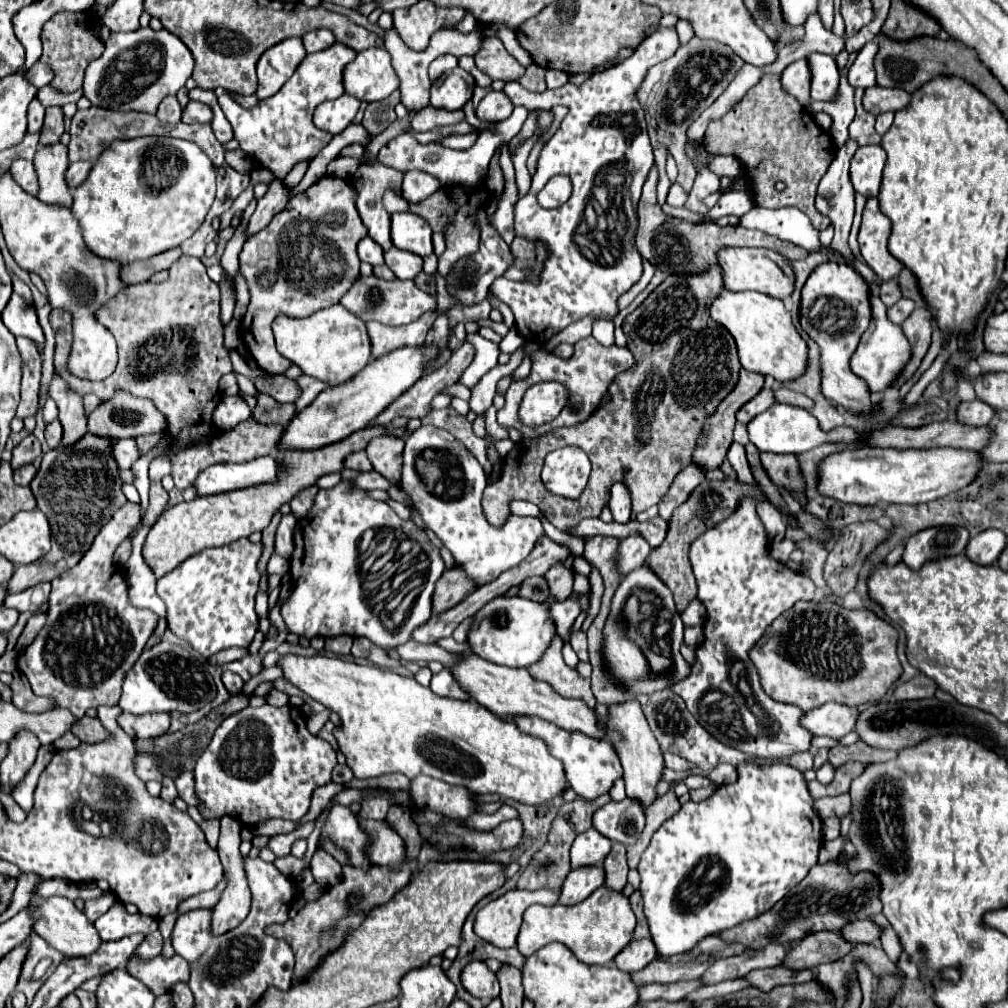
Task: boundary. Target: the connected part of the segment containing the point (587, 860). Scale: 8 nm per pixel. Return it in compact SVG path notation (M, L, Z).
M589 829L575 837L571 847L571 867L585 867L593 863L603 863L611 851L611 841L597 829Z

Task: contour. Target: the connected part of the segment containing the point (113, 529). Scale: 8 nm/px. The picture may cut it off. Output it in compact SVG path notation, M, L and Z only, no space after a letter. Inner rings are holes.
M127 501L121 511L117 511L109 523L101 527L97 533L93 545L89 551L83 555L83 559L65 575L59 575L57 579L51 581L51 597L49 597L49 611L47 611L47 623L35 637L35 641L21 653L17 659L17 669L29 679L31 689L35 695L54 696L57 708L66 708L77 718L81 719L87 709L99 707L99 705L109 705L113 707L119 697L121 697L121 683L125 673L135 665L139 659L147 639L151 637L155 625L157 625L157 615L147 611L147 609L137 609L129 603L127 597L127 581L113 565L113 553L117 545L129 535L129 531L139 523L141 519L141 505Z

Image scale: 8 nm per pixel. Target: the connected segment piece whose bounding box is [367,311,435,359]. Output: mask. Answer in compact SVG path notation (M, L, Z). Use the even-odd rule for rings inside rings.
M427 311L421 315L421 319L401 325L401 327L389 327L377 321L367 323L367 331L371 337L371 359L379 359L381 355L387 355L389 351L395 351L399 347L417 347L425 341L427 331L431 329L435 321L435 311Z

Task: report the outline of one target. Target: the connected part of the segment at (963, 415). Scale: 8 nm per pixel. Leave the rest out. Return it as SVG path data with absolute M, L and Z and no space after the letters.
M979 399L969 401L969 403L961 401L957 407L957 421L961 425L983 427L983 425L989 425L993 419L995 419L995 409Z

